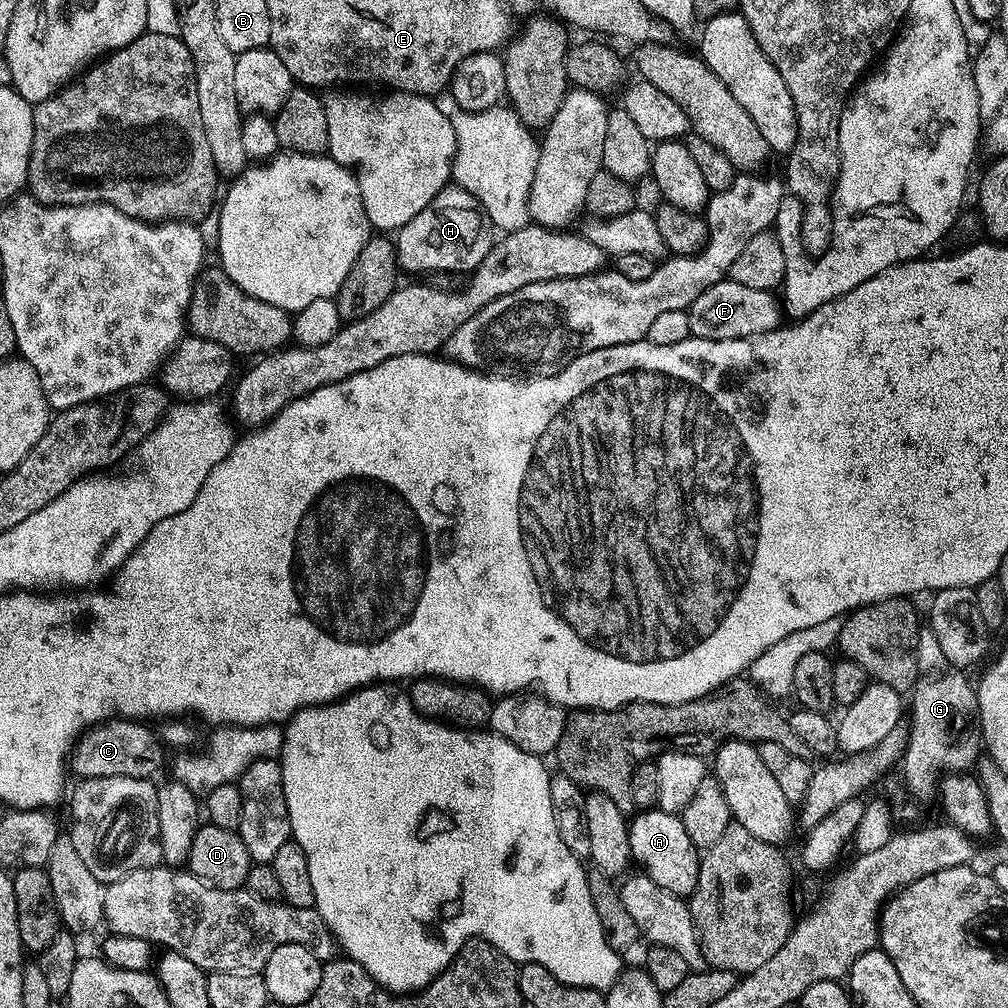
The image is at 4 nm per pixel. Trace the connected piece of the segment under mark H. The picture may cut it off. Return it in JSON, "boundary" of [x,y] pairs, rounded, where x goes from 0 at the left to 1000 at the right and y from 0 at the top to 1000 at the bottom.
{"boundary":[[[445,185],[391,234],[393,260],[405,270],[467,271],[490,241],[490,227],[480,205],[462,188]]]}

